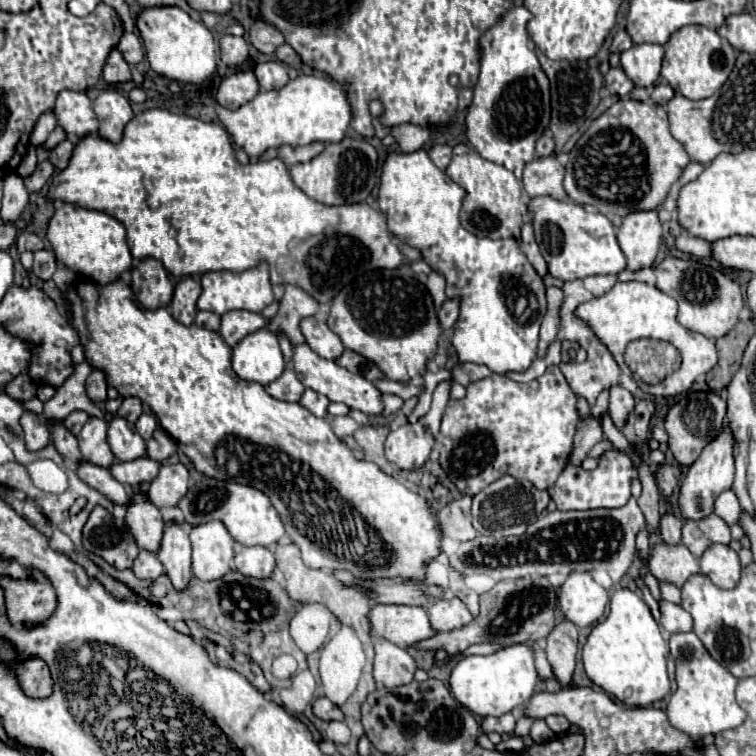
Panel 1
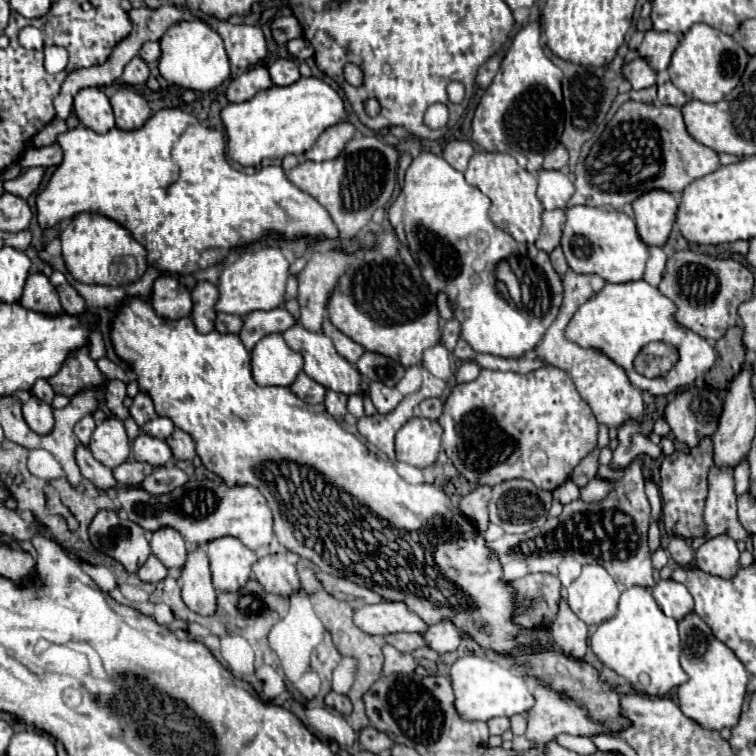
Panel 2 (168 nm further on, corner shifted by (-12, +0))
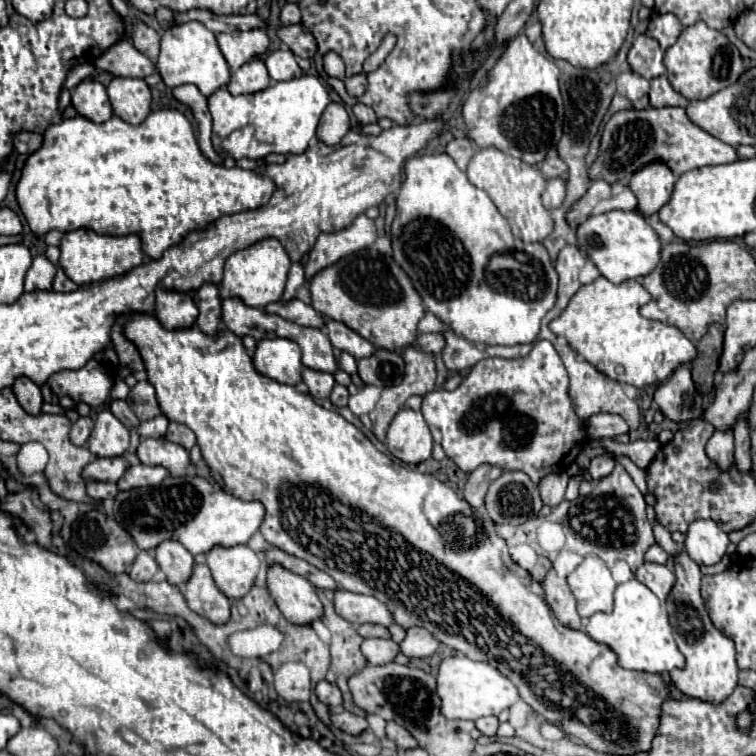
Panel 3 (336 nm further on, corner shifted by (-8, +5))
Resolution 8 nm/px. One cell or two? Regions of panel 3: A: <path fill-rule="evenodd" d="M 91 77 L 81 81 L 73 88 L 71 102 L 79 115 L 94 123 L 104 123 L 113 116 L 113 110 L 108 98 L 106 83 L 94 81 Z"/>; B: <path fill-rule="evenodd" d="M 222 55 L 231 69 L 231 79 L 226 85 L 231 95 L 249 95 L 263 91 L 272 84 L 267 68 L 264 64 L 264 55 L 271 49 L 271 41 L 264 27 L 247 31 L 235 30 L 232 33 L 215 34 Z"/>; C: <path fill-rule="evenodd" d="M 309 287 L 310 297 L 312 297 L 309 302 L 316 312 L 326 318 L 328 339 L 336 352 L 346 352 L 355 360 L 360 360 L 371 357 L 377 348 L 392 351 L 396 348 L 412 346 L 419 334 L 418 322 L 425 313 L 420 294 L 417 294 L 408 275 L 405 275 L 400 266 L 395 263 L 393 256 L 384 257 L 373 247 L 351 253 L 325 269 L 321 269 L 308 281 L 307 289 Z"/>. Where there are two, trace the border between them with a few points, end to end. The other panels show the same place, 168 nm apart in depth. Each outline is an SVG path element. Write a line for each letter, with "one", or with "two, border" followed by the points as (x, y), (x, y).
A: one
B: two, border (263, 57), (252, 58), (231, 72)
C: two, border (326, 319), (333, 318), (343, 322), (366, 338), (376, 348)

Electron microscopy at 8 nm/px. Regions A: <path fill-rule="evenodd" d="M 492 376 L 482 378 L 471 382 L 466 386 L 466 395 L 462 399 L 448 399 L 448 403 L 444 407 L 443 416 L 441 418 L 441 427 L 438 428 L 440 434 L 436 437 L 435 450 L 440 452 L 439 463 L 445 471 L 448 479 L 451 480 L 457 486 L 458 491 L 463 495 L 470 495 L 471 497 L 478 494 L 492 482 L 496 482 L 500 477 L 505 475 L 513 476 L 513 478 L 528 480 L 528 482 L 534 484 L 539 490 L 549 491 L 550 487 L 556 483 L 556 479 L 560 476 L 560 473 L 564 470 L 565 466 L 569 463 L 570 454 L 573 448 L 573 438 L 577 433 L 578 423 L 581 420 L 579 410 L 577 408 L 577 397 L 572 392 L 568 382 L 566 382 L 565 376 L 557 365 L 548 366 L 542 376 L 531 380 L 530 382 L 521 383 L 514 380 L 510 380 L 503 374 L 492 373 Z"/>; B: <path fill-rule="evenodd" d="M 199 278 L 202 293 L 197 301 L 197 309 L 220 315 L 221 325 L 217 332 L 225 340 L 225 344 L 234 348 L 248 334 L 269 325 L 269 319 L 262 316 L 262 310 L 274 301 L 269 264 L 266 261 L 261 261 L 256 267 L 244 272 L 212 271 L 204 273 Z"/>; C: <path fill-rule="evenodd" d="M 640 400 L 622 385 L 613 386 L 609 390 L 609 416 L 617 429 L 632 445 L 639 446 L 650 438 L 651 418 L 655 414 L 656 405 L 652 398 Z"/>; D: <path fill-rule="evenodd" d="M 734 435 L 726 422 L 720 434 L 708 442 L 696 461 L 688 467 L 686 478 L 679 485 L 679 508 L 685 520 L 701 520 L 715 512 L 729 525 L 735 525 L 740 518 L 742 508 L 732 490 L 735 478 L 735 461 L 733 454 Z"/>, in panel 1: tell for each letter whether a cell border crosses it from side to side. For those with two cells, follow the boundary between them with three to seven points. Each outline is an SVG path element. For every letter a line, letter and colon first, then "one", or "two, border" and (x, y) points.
A: one
B: two, border (261, 313), (247, 309), (231, 309), (220, 316)
C: two, border (636, 399), (628, 414), (621, 429)
D: two, border (731, 489), (724, 489), (715, 498), (713, 503), (714, 511)

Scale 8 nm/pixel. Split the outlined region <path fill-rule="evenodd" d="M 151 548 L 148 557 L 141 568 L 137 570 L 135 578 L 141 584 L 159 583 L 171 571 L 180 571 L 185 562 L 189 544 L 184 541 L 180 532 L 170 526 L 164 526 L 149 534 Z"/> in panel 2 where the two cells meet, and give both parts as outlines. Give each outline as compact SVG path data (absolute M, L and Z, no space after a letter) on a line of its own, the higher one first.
M164 526L149 534L151 553L163 561L170 571L180 571L185 562L189 544L184 541L180 532L170 526Z
M150 553L150 557L148 557L144 564L141 564L141 568L137 570L135 574L135 578L138 577L138 582L141 584L147 583L159 583L161 580L164 580L166 576L171 574L169 568L164 566L163 561L160 561L159 557L154 556L154 554Z

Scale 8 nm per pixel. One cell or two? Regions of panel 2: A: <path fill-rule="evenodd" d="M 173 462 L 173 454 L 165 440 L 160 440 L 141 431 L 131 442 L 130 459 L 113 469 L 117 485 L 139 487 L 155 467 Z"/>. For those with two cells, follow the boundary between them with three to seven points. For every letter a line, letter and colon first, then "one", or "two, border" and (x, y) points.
A: two, border (130, 458), (145, 461), (155, 466)

